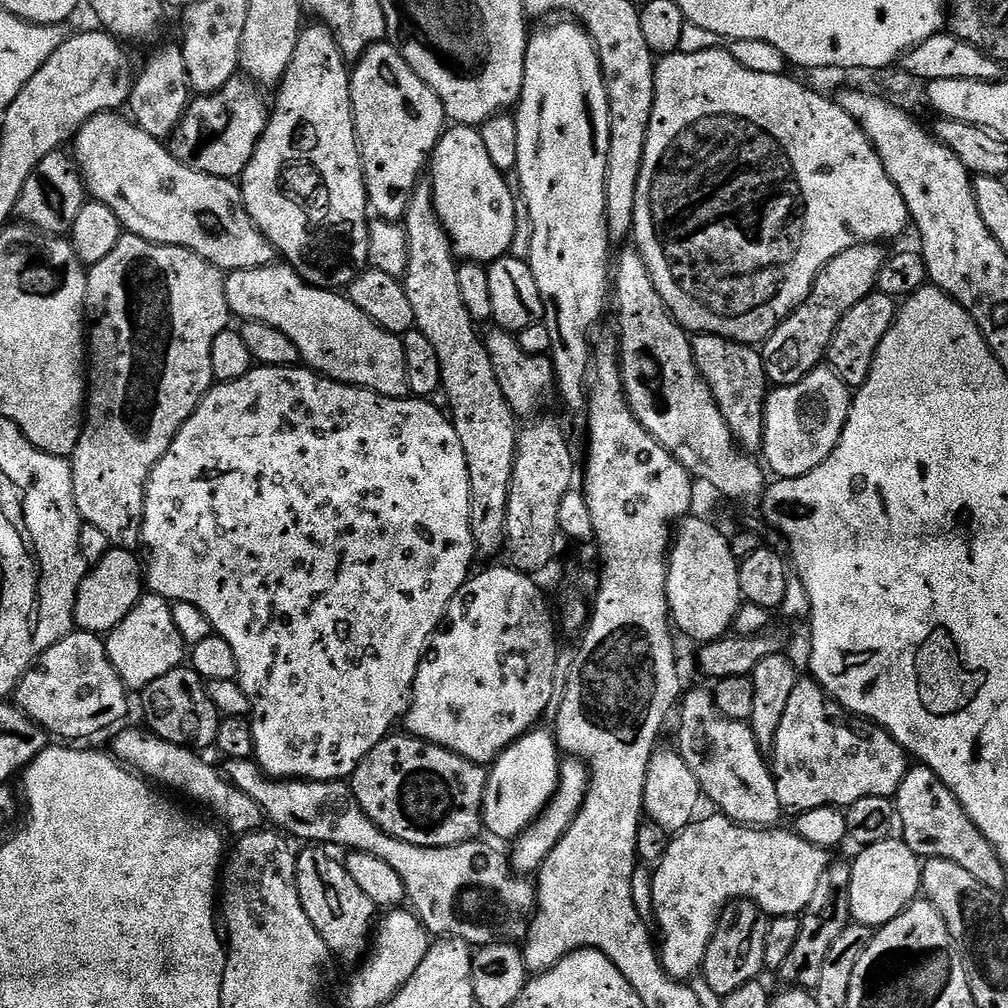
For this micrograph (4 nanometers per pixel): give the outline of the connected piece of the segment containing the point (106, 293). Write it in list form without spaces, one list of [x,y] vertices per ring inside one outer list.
[[[127,234],[121,235],[118,246],[102,258],[102,262],[91,265],[88,274],[88,302],[86,305],[86,411],[84,423],[80,429],[78,446],[72,451],[72,481],[74,482],[74,498],[80,511],[80,519],[84,524],[98,526],[102,534],[106,534],[109,545],[117,548],[136,550],[142,544],[142,522],[144,521],[144,488],[148,484],[154,466],[170,450],[178,430],[194,414],[196,407],[203,402],[208,389],[213,387],[214,377],[210,366],[210,349],[214,346],[214,338],[229,327],[230,313],[226,302],[224,282],[225,273],[215,268],[210,262],[194,254],[189,248],[179,248],[169,244],[155,244],[146,238],[138,238]]]

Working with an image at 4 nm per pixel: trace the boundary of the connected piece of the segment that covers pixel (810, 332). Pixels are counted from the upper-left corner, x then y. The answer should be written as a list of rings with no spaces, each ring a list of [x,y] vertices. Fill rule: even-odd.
[[[879,243],[859,244],[842,250],[821,270],[812,293],[790,313],[762,345],[764,372],[773,385],[802,382],[806,374],[825,363],[834,330],[846,313],[858,306],[862,298],[876,291],[878,274],[886,259]]]

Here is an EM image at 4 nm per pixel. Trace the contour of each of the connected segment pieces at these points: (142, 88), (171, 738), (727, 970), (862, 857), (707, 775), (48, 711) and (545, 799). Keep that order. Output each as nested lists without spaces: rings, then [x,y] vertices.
[[[168,44],[160,48],[134,76],[132,93],[126,108],[137,128],[146,130],[154,138],[167,141],[190,103],[190,85],[186,74],[184,53],[179,47]]]
[[[181,666],[162,674],[142,690],[140,704],[144,707],[147,731],[160,739],[193,750],[211,749],[218,738],[221,722],[219,710],[210,702],[208,685],[190,666]]]
[[[733,900],[720,911],[720,919],[716,921],[716,929],[708,942],[704,954],[702,979],[708,983],[710,990],[723,998],[726,994],[734,994],[738,986],[746,986],[746,982],[757,979],[765,971],[764,935],[766,917],[753,900]]]
[[[889,838],[874,842],[868,848],[861,848],[855,853],[856,860],[851,861],[852,873],[848,887],[850,917],[855,923],[873,930],[884,928],[898,914],[902,914],[921,895],[920,870],[921,857],[906,846],[903,839]]]
[[[692,688],[688,693],[687,692],[688,689],[683,693],[682,699],[678,704],[678,712],[680,708],[680,744],[678,743],[678,751],[681,758],[686,762],[686,766],[690,766],[694,778],[698,778],[698,786],[700,787],[703,799],[707,801],[707,803],[709,800],[710,803],[717,804],[717,806],[720,807],[717,809],[736,824],[746,824],[754,828],[762,828],[765,830],[779,825],[776,823],[779,822],[780,816],[782,817],[782,809],[778,802],[778,790],[776,789],[776,783],[770,771],[769,761],[766,759],[765,753],[758,746],[758,742],[754,738],[751,727],[743,720],[732,720],[729,716],[723,716],[723,714],[716,709],[713,695],[709,692],[709,689],[707,692],[704,688]]]
[[[73,630],[50,646],[50,650],[41,654],[40,659],[28,669],[16,685],[14,704],[32,723],[39,724],[53,737],[61,736],[64,742],[84,742],[87,736],[96,736],[107,728],[117,727],[115,724],[128,712],[128,696],[129,689],[125,688],[118,670],[114,670],[105,641],[97,633]]]
[[[539,730],[524,733],[496,757],[490,765],[480,811],[486,832],[507,842],[515,841],[516,837],[522,835],[550,802],[560,781],[561,759],[553,733]]]

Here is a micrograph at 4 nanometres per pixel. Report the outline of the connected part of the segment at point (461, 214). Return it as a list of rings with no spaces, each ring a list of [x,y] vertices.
[[[452,126],[445,130],[432,152],[431,172],[432,201],[452,244],[453,253],[461,261],[485,266],[509,255],[515,234],[515,206],[518,200],[516,196],[512,197],[512,188],[507,180],[509,177],[491,162],[479,131],[472,126]]]

